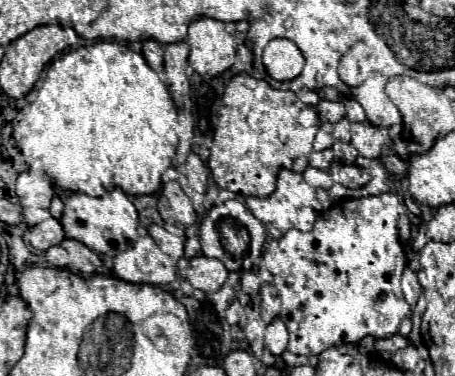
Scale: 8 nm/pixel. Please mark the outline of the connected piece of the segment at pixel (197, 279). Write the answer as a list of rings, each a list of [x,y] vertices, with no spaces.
[[[208,257],[190,259],[188,281],[194,289],[200,289],[204,293],[216,293],[226,283],[226,279],[228,269],[220,261]]]

